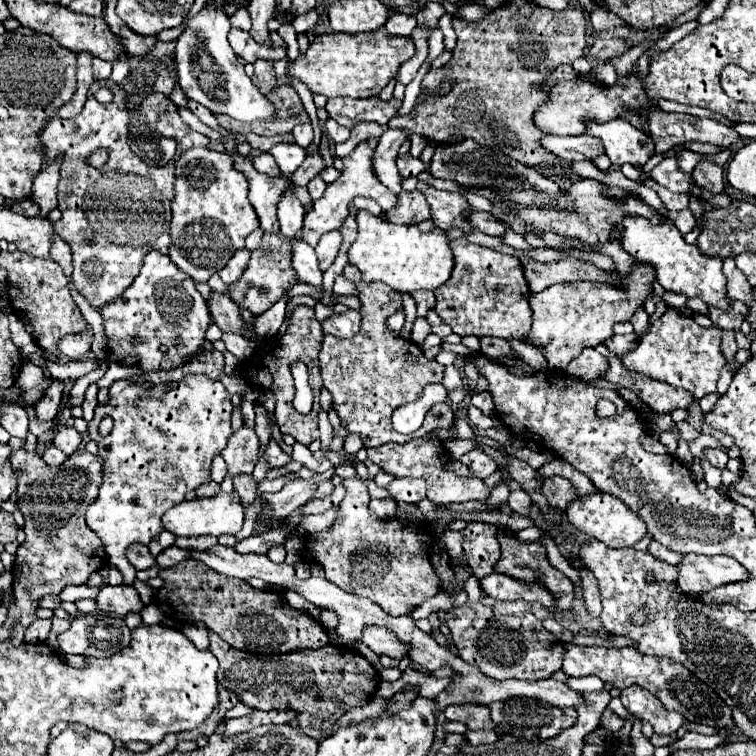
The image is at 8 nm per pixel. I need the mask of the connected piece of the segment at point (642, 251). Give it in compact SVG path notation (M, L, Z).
M626 216L618 226L624 230L622 248L638 262L648 262L654 266L656 280L664 286L664 290L684 294L688 298L700 298L718 310L732 308L728 300L728 278L722 274L722 260L702 254L696 244L688 244L670 220L654 226L648 218Z

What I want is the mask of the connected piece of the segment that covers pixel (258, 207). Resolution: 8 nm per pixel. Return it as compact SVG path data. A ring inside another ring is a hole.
M234 156L234 166L248 178L250 184L250 202L258 214L260 228L264 232L280 232L280 222L276 220L276 206L280 198L284 196L284 190L288 188L288 178L282 176L268 176L260 174L252 168L252 158Z

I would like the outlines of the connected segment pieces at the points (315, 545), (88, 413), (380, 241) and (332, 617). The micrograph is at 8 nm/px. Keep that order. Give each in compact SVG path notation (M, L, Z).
M350 478L342 484L346 486L346 498L340 502L338 518L330 530L308 536L302 554L308 556L308 560L318 560L326 572L326 580L346 592L370 598L392 616L410 614L442 588L442 580L430 562L436 534L422 522L400 522L398 518L380 520L368 508L370 496L360 478Z
M92 382L90 386L88 386L88 390L86 390L86 396L84 396L84 404L82 404L82 410L84 410L84 420L86 422L90 422L92 420L92 416L94 416L94 408L96 408L96 394L98 394L98 384L96 382Z
M358 210L358 238L348 250L348 262L358 266L364 282L384 282L398 292L436 290L452 274L454 254L446 230L418 230L416 224L388 224L368 210Z
M322 609L318 621L325 628L334 629L338 625L338 615L331 610Z

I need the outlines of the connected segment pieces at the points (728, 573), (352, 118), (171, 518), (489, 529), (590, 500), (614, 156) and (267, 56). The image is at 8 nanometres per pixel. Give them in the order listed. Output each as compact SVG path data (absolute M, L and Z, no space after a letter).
M684 554L684 560L678 566L678 586L684 592L700 594L710 592L718 586L748 580L750 574L738 564L738 560L728 556L700 556Z
M350 96L330 98L326 110L330 118L334 118L340 126L352 128L358 120L372 120L380 122L382 126L388 124L390 118L396 116L396 110L402 106L400 100L392 98L390 102L382 102L380 98L372 100L352 100Z
M218 492L212 498L194 498L184 500L182 504L174 504L164 516L162 524L174 536L202 536L202 534L236 534L244 524L244 508L240 504L240 496L236 492Z
M470 522L462 532L448 530L442 538L454 564L470 564L474 576L484 578L494 572L494 566L500 560L498 532L498 524Z
M596 492L596 494L590 494L586 498L576 498L568 506L566 516L578 530L588 534L590 538L596 538L596 540L604 542L608 548L634 546L636 542L640 542L646 536L644 520L634 510L630 510L620 498L616 498L612 494Z
M626 118L610 120L608 124L590 124L586 134L592 134L604 142L606 156L614 166L626 162L644 166L654 154L652 138L646 132L634 128Z
M232 28L228 34L230 46L232 50L242 56L246 62L254 64L256 60L268 60L268 62L276 62L282 60L286 56L286 44L284 46L276 46L276 44L258 44L248 32Z

